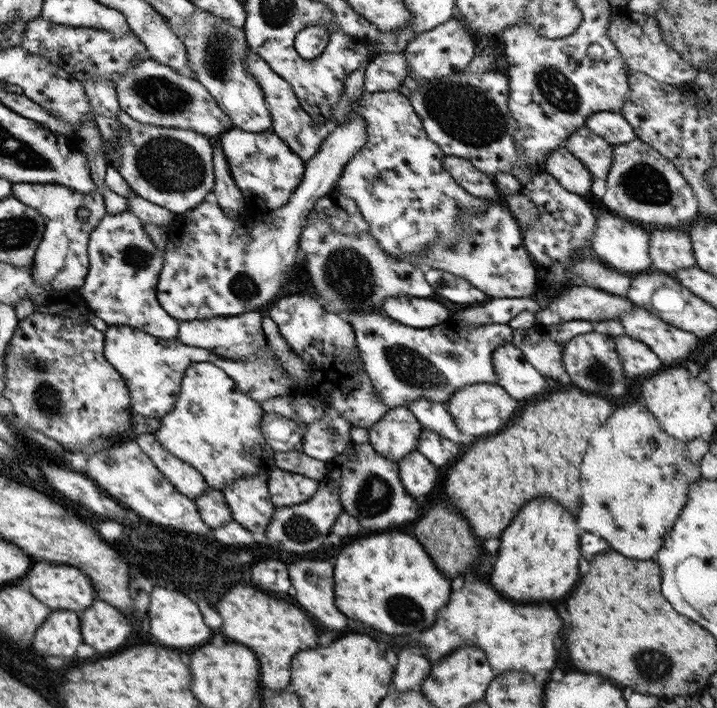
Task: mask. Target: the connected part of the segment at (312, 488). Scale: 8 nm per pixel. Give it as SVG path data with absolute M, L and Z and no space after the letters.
M275 467L266 477L266 487L274 507L295 506L305 502L317 490L320 482L302 474L290 473Z

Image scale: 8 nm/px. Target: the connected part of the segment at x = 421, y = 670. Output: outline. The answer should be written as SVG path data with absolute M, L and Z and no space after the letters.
M403 648L397 652L397 664L391 682L398 691L418 690L425 674L429 674L430 665L431 662L427 662L423 656L413 654L411 648Z

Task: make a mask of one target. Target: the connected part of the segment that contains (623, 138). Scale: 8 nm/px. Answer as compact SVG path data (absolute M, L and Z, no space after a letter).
M601 111L590 114L585 119L584 127L610 145L622 145L636 138L633 127L620 112Z

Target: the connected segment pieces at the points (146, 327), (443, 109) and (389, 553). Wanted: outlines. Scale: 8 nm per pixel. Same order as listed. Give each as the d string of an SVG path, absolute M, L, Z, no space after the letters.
M126 210L117 214L105 213L90 233L86 251L88 254L88 271L79 288L81 297L97 318L101 318L107 325L131 327L158 339L176 338L178 321L161 309L155 293L164 253L151 242L136 216Z
M493 70L485 74L467 74L461 71L449 74L449 77L429 79L420 85L407 96L409 105L419 117L426 137L436 144L444 155L465 158L465 161L469 161L477 171L485 174L485 177L489 177L493 183L497 173L511 173L518 158L513 142L513 133L517 130L518 124L508 110L509 85L504 72Z
M364 532L369 536L361 536L345 543L335 557L333 570L333 592L335 592L335 602L337 610L341 610L347 618L355 618L363 624L373 626L379 632L385 634L409 634L409 632L421 632L423 628L431 626L435 620L435 614L449 598L452 592L450 580L441 574L434 565L431 557L421 548L417 541L395 532L373 533Z

